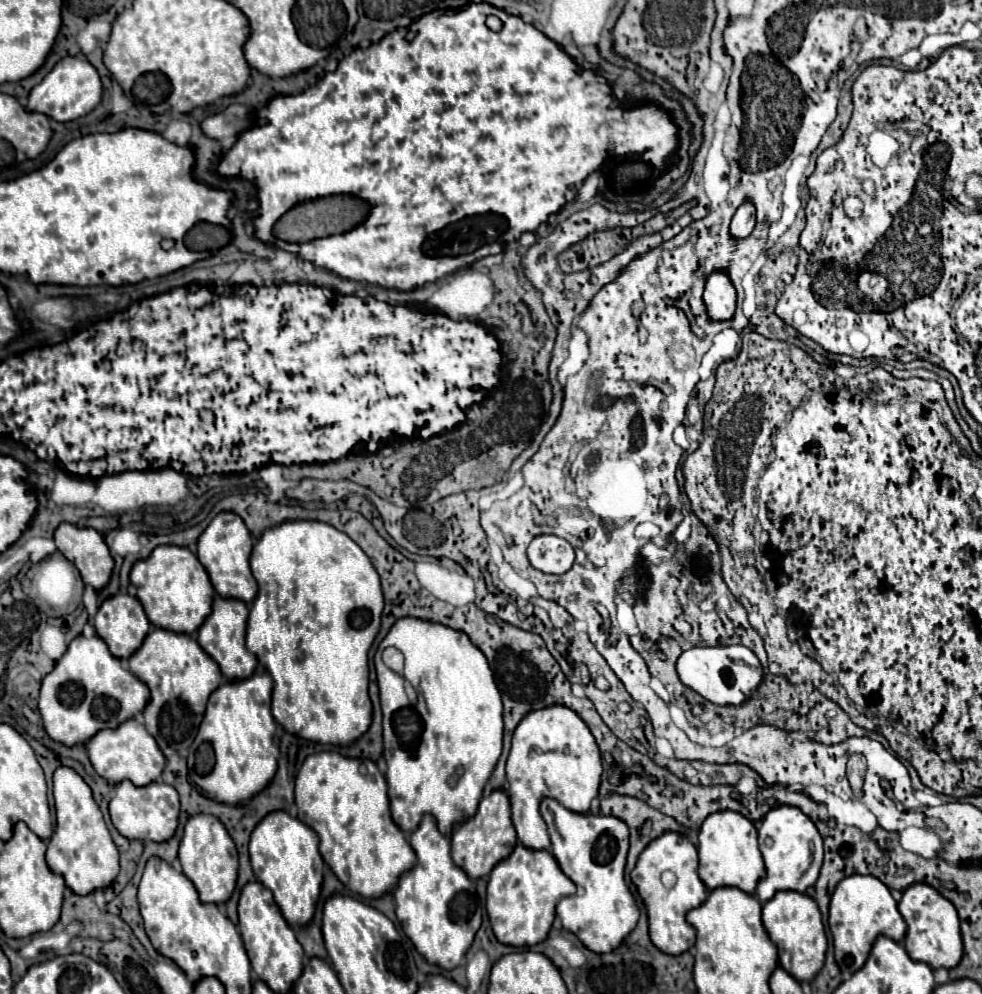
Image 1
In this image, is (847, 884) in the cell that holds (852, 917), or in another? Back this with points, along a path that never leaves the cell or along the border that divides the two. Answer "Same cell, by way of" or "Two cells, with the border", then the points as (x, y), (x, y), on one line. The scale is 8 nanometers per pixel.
Same cell, by way of (851, 905)

